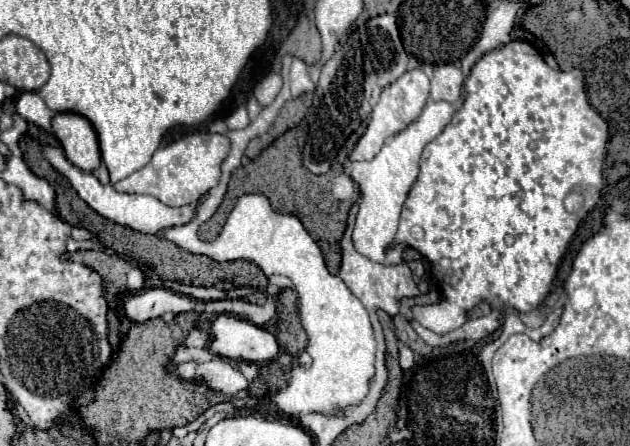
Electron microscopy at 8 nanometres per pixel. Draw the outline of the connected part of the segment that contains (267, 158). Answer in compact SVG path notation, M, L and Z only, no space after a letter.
M295 129L287 131L279 139L275 139L257 159L249 161L245 167L237 169L231 177L229 183L231 193L243 195L243 193L261 193L271 201L271 207L281 213L291 213L297 215L305 229L315 237L319 243L327 269L337 275L339 265L341 265L341 245L339 239L345 233L347 225L347 215L353 205L353 201L337 201L333 197L333 173L327 173L327 177L315 177L313 173L307 173L301 163L301 151L297 145L297 135Z

